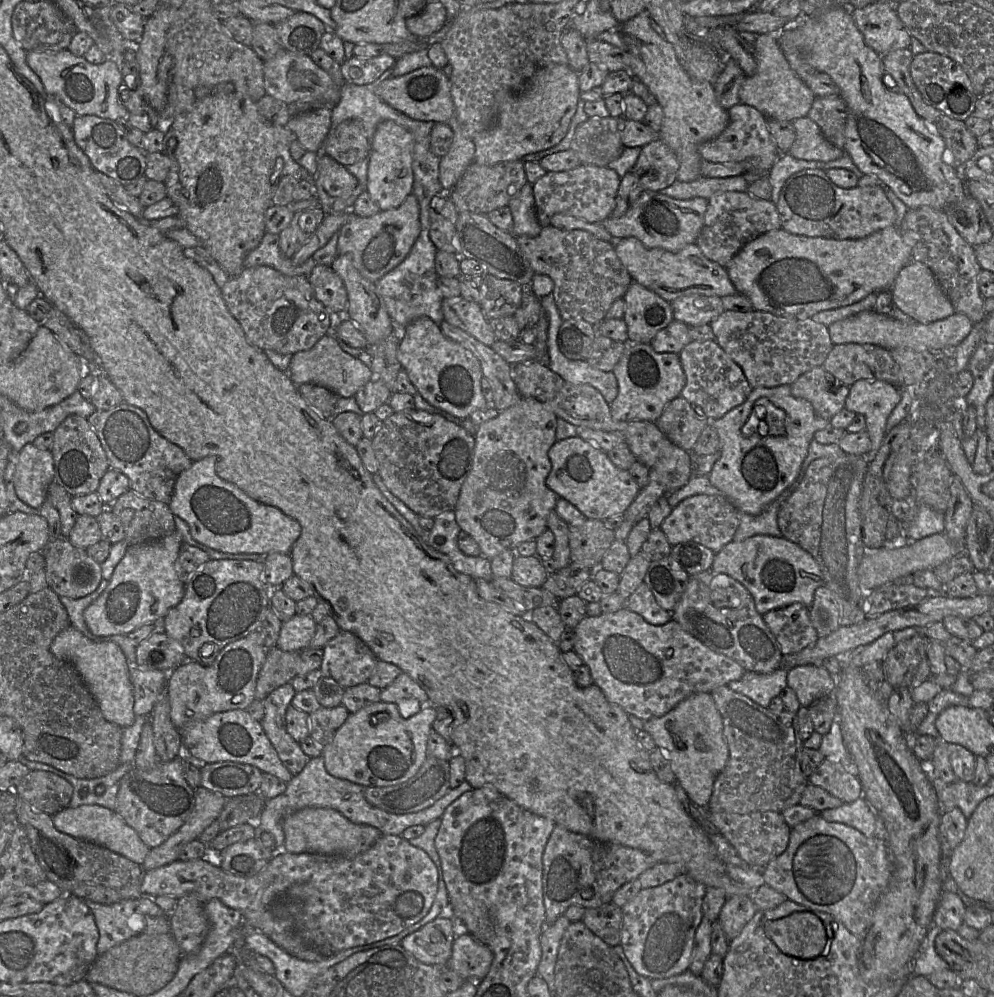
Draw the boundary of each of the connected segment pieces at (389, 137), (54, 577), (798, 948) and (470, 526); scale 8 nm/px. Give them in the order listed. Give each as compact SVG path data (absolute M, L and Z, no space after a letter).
M393 120L377 125L369 153L367 192L381 210L398 208L413 192L413 135Z
M60 537L49 541L41 552L46 561L45 571L48 587L59 597L78 599L91 594L98 588L103 578L101 565L88 554L86 549L74 546L69 538Z
M811 911L772 920L766 932L783 953L800 959L819 957L829 945L823 921Z
M521 398L515 405L499 411L498 415L476 429L474 457L465 478L454 512L460 528L479 545L482 556L493 558L505 549L513 549L522 542L535 540L547 527L549 513L556 508L558 495L546 485L552 465L549 449L557 441L557 416L534 398Z

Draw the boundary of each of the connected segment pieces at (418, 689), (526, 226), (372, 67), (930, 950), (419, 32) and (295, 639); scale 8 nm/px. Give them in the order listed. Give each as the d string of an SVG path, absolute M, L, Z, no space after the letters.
M402 672L387 687L381 689L380 699L398 705L429 702L425 690L408 674Z
M528 183L521 189L517 197L508 204L513 217L512 234L535 237L540 234L542 225L538 221L533 185Z
M382 55L372 58L353 56L341 64L346 83L367 85L376 81L386 70L395 66L397 59Z
M936 924L931 925L920 949L911 963L912 976L925 976L946 970L949 965L939 956L935 948L936 936L942 931Z
M435 1L428 3L420 14L407 18L406 26L418 39L423 39L438 32L446 21L446 8L441 2Z
M294 615L282 622L276 647L283 651L301 651L309 647L317 628L311 615Z

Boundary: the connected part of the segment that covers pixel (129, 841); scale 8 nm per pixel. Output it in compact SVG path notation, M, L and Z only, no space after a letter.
M81 805L76 808L67 807L52 816L52 820L58 831L103 846L139 865L144 863L150 851L150 848L141 840L137 832L126 824L121 816L103 806Z

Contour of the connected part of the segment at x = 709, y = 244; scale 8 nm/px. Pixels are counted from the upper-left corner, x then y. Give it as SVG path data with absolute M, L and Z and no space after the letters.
M717 192L708 199L704 225L695 244L709 260L726 268L747 243L779 228L780 216L771 200L759 199L747 192Z

